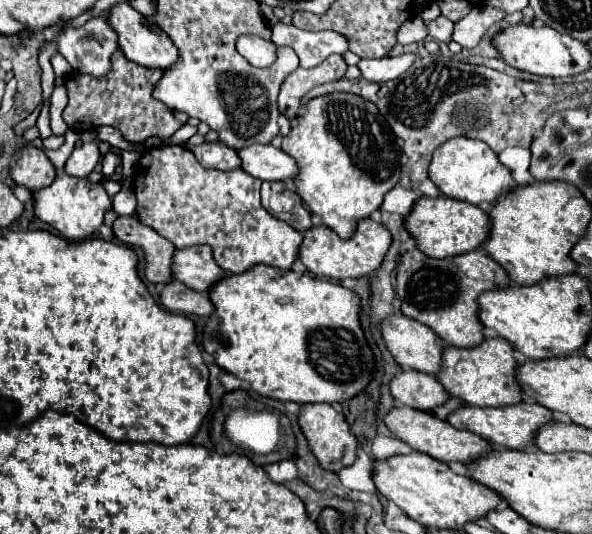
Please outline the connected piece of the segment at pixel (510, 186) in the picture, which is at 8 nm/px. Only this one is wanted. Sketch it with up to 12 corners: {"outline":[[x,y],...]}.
{"outline":[[484,141],[436,149],[430,179],[486,207],[518,187]]}

